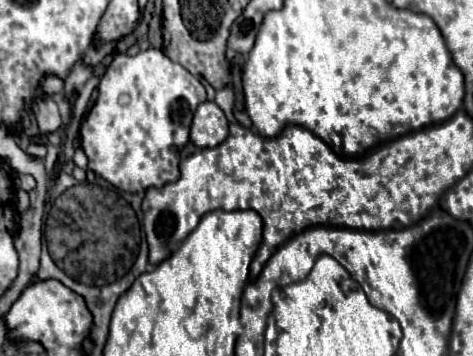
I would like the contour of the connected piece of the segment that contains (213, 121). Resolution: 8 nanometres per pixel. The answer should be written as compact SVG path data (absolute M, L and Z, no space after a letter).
M202 102L194 112L190 142L198 148L216 148L228 136L228 120L214 102Z

